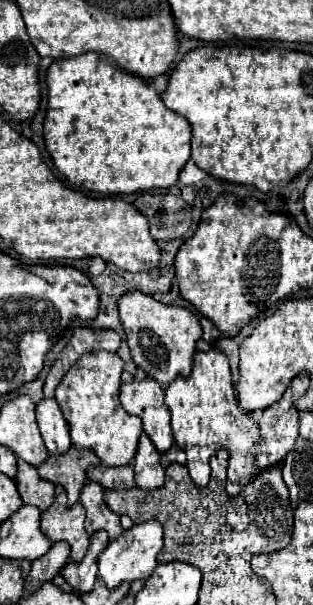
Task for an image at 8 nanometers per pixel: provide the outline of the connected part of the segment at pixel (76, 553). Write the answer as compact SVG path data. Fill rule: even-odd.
M59 500L49 510L41 512L41 530L55 542L67 540L71 546L71 558L79 562L89 546L89 534L85 530L85 508L77 502L67 506Z

